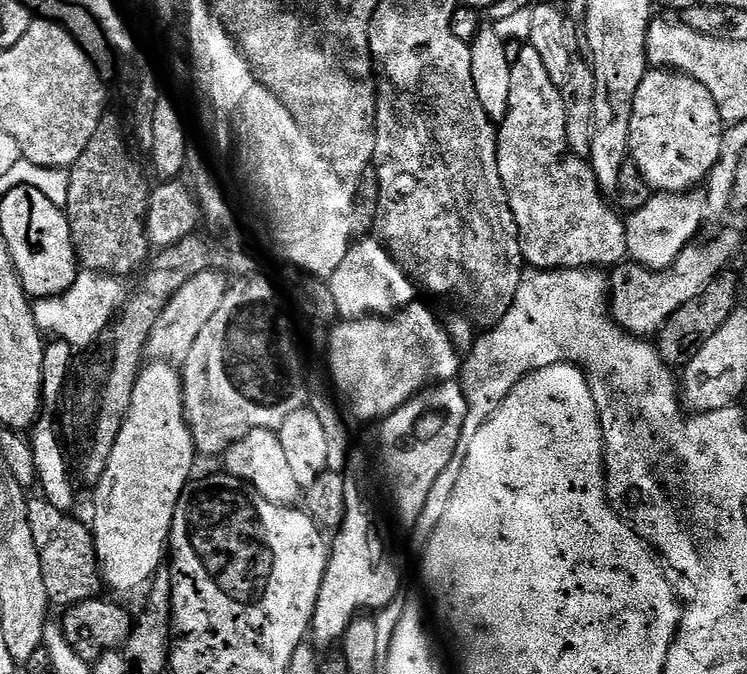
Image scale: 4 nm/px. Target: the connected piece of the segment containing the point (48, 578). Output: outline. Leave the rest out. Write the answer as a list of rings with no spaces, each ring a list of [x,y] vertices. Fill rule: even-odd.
[[[37,498],[37,500],[29,499],[26,504],[27,509],[27,528],[30,530],[31,538],[35,546],[37,554],[39,554],[39,566],[42,568],[42,580],[43,586],[46,588],[46,594],[48,596],[49,603],[56,606],[56,604],[62,605],[62,608],[72,607],[73,604],[78,604],[84,600],[93,599],[97,595],[97,588],[100,587],[100,580],[98,577],[98,565],[96,563],[95,548],[93,546],[93,538],[91,531],[87,527],[84,528],[76,520],[71,520],[69,513],[67,511],[60,511],[54,506],[47,503],[43,498]]]

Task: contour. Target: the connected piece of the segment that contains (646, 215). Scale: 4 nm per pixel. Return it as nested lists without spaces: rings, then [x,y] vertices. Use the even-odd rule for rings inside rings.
[[[703,191],[691,192],[656,192],[636,212],[627,213],[624,220],[626,230],[626,246],[628,256],[643,268],[653,268],[654,271],[670,266],[686,250],[688,244],[697,239],[700,226],[706,222],[706,195]]]

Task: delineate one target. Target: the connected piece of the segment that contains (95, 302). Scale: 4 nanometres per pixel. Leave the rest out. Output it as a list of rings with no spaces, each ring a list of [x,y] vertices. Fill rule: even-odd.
[[[88,272],[77,275],[76,281],[60,296],[40,298],[31,305],[36,327],[45,337],[53,341],[64,341],[73,350],[87,349],[97,339],[95,336],[111,322],[112,315],[115,312],[117,315],[122,295],[120,296],[120,284],[116,280],[119,279],[112,274]]]

